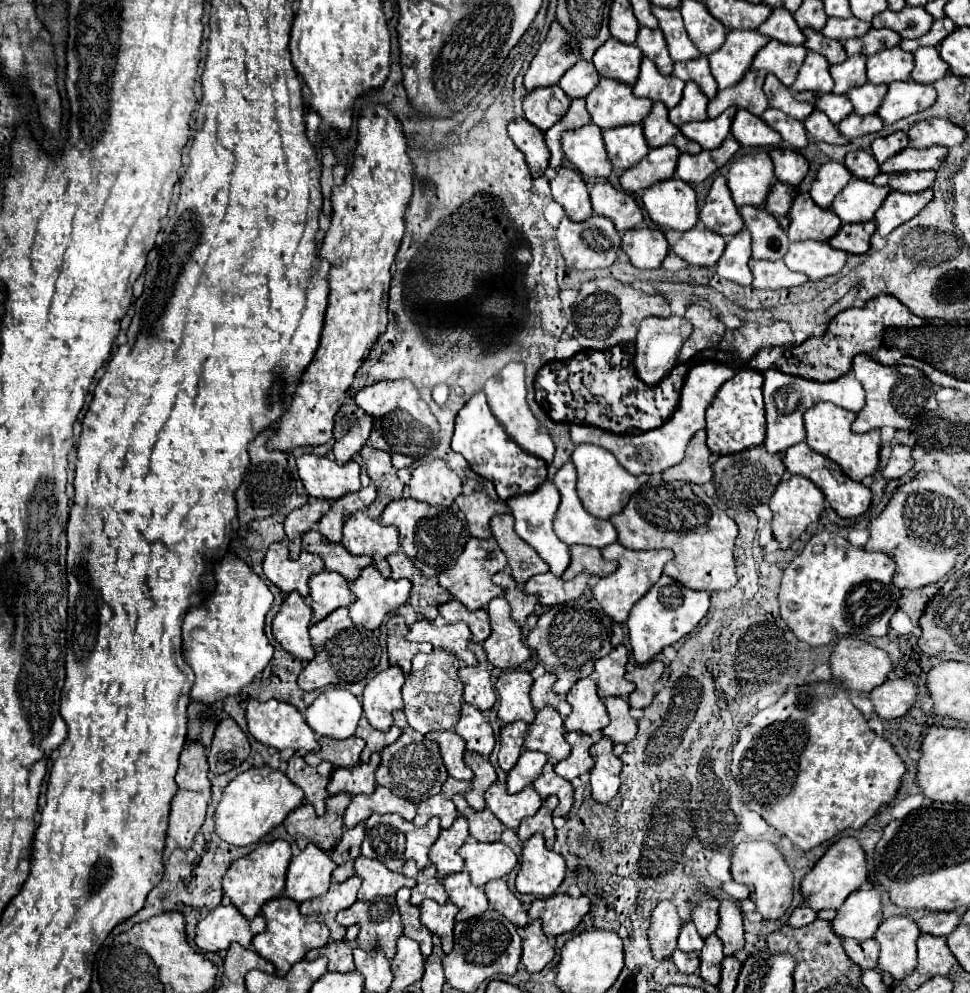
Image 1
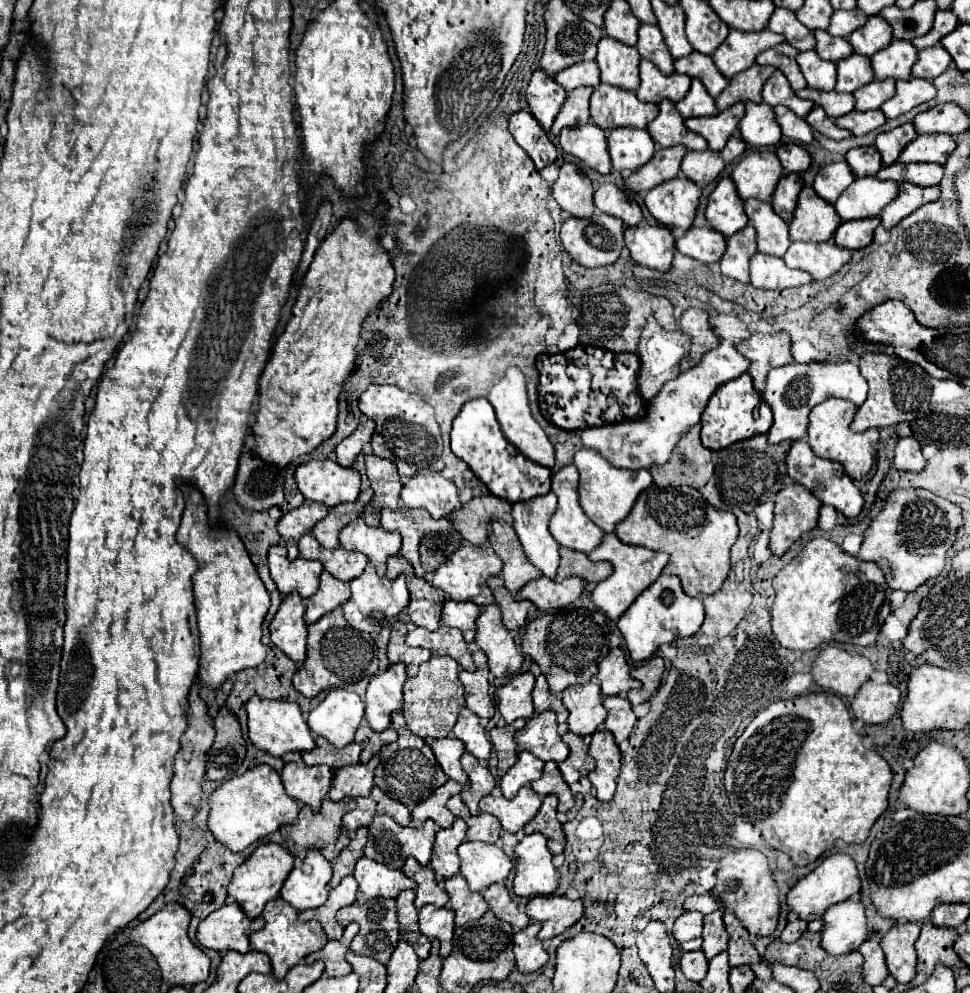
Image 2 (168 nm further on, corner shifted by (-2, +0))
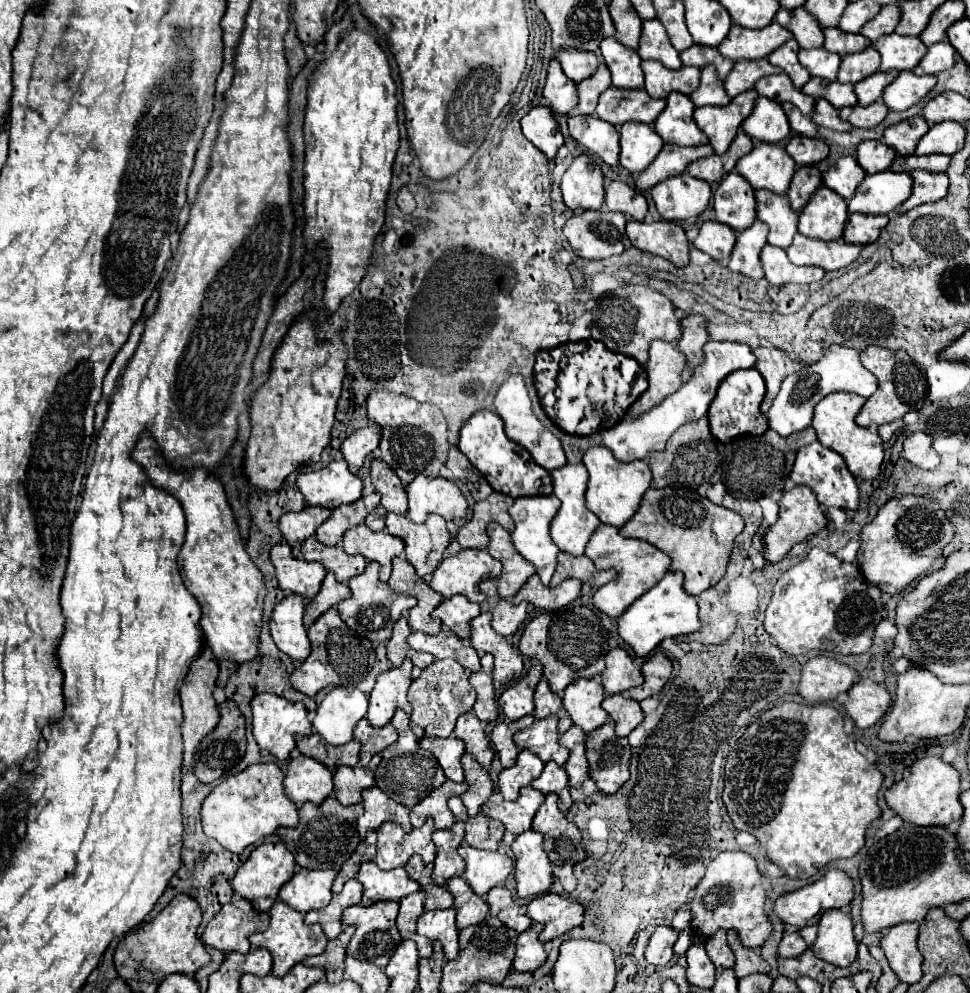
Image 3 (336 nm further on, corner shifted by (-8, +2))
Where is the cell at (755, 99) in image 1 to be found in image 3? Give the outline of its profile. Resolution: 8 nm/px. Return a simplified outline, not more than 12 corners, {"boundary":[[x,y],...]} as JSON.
{"boundary":[[740,60],[734,64],[724,88],[730,98],[752,90],[778,66],[764,60]]}

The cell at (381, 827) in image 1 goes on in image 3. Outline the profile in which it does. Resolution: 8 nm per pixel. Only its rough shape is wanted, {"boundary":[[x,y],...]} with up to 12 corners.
{"boundary":[[434,820],[404,832],[396,822],[378,828],[374,862],[404,866],[412,854],[434,862]]}

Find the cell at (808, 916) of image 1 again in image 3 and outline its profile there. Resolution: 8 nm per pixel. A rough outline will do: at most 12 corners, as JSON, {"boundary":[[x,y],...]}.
{"boundary":[[800,932],[784,934],[778,954],[784,958],[798,956],[806,944]]}

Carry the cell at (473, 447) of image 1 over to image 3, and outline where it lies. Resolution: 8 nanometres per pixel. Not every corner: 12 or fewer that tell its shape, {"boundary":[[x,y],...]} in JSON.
{"boundary":[[496,412],[464,422],[458,448],[496,492],[552,494],[550,472],[508,440]]}

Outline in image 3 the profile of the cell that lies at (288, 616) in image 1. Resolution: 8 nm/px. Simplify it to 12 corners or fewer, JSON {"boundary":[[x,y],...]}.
{"boundary":[[286,596],[270,618],[270,634],[284,654],[310,654],[302,624],[306,600]]}

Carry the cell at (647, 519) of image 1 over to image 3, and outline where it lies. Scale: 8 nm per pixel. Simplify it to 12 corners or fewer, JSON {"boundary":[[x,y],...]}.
{"boundary":[[650,488],[620,528],[684,572],[692,596],[716,586],[738,512],[678,488]]}

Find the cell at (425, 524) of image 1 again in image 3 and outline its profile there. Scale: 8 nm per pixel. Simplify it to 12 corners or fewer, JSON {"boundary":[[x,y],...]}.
{"boundary":[[390,512],[386,530],[404,540],[418,576],[436,570],[452,540],[446,520],[416,524]]}

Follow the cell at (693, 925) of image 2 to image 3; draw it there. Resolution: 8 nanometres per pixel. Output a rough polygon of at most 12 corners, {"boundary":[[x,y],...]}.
{"boundary":[[682,930],[674,952],[678,956],[684,956],[686,950],[692,944],[694,930]]}

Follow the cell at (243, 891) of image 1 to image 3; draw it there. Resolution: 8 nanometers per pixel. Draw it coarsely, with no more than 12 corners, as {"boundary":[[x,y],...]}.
{"boundary":[[282,842],[260,844],[238,868],[232,888],[268,912],[292,878]]}

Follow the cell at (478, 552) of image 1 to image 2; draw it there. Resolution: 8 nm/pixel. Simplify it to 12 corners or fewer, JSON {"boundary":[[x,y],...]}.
{"boundary":[[464,544],[432,584],[452,600],[494,602],[486,580],[502,560],[490,544]]}

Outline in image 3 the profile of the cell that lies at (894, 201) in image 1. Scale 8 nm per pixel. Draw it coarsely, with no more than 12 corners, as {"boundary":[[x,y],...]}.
{"boundary":[[912,172],[912,196],[898,208],[904,214],[948,192],[948,176]]}

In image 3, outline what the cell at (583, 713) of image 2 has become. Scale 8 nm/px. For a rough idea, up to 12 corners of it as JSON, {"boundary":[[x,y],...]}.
{"boundary":[[574,680],[564,708],[586,734],[600,728],[604,688],[598,680]]}

